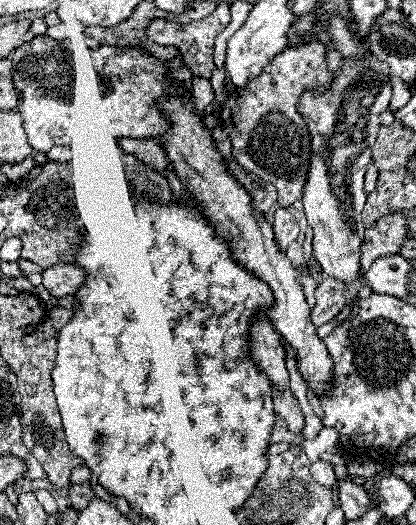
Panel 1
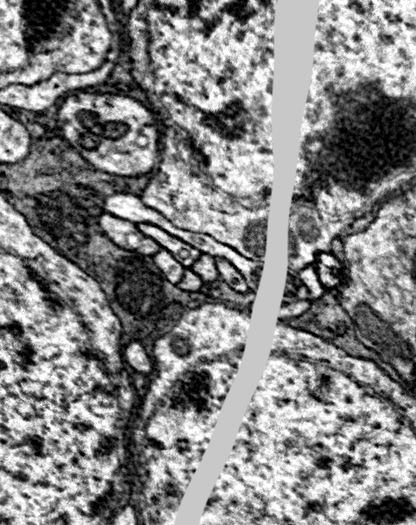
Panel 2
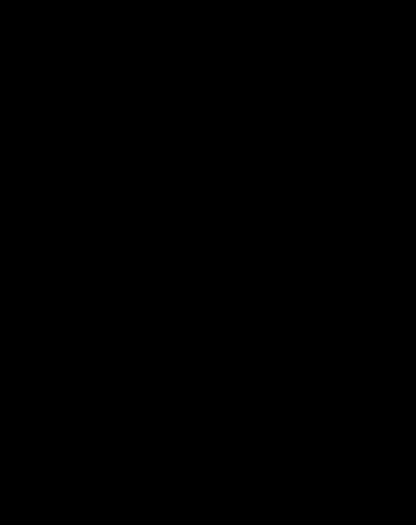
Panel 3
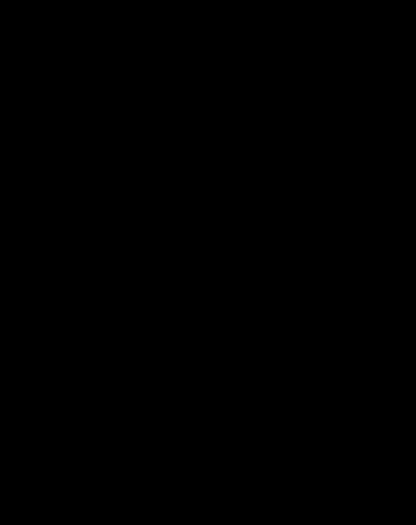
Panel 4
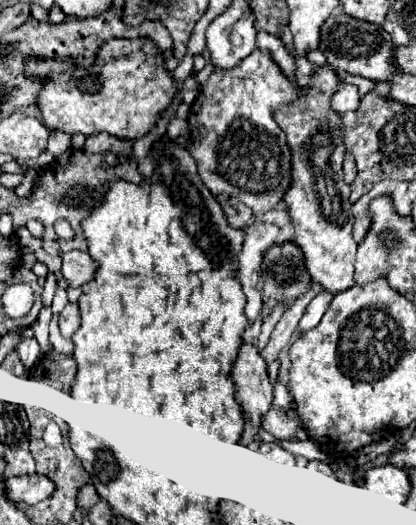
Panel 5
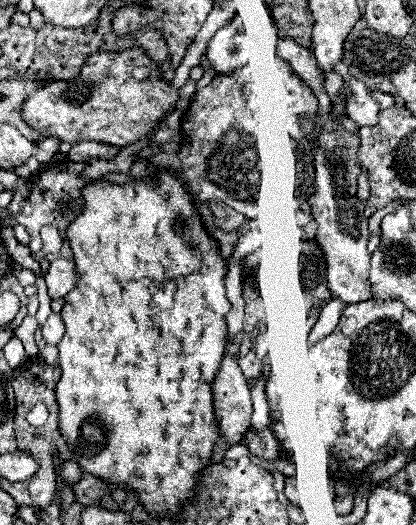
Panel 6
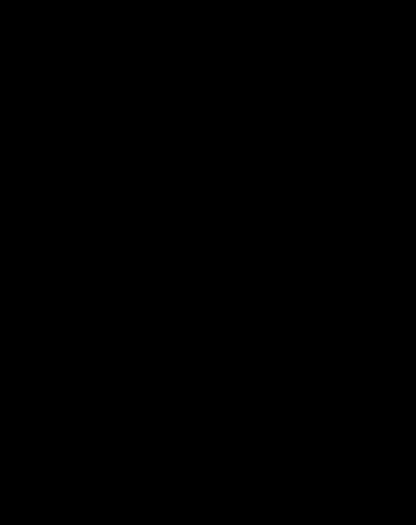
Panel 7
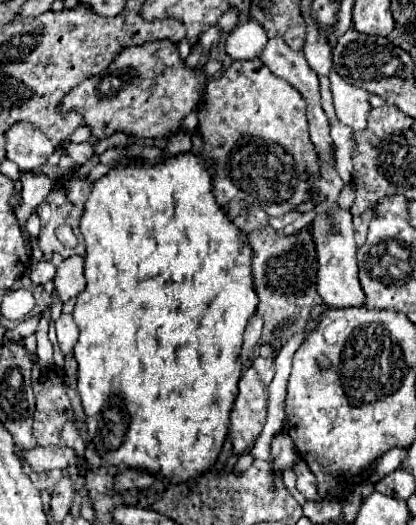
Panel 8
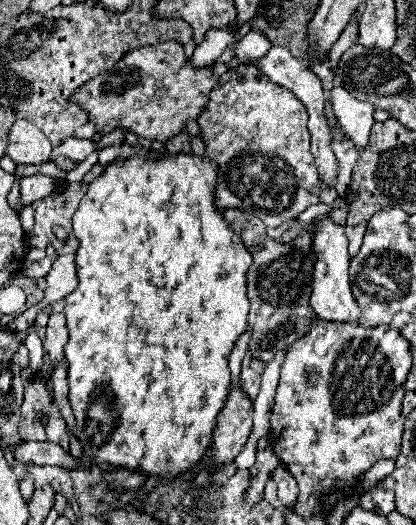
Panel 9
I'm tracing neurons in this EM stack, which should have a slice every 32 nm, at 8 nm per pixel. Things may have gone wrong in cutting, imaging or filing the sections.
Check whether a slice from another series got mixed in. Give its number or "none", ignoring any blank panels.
2

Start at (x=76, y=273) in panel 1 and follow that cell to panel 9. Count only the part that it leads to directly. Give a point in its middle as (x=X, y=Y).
(x=61, y=281)

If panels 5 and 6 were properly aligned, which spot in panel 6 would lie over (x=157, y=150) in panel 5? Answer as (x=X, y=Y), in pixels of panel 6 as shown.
(x=145, y=157)

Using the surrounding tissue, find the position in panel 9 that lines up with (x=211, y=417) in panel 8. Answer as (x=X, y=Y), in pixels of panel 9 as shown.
(x=197, y=422)

